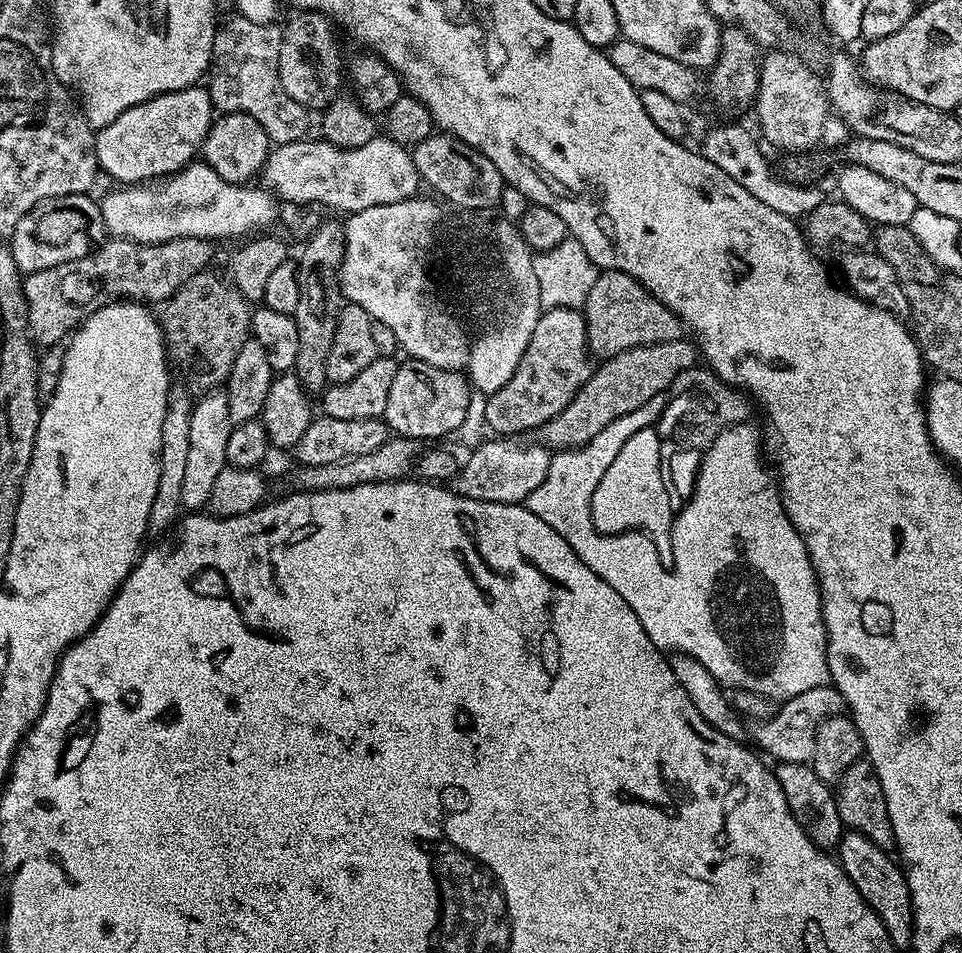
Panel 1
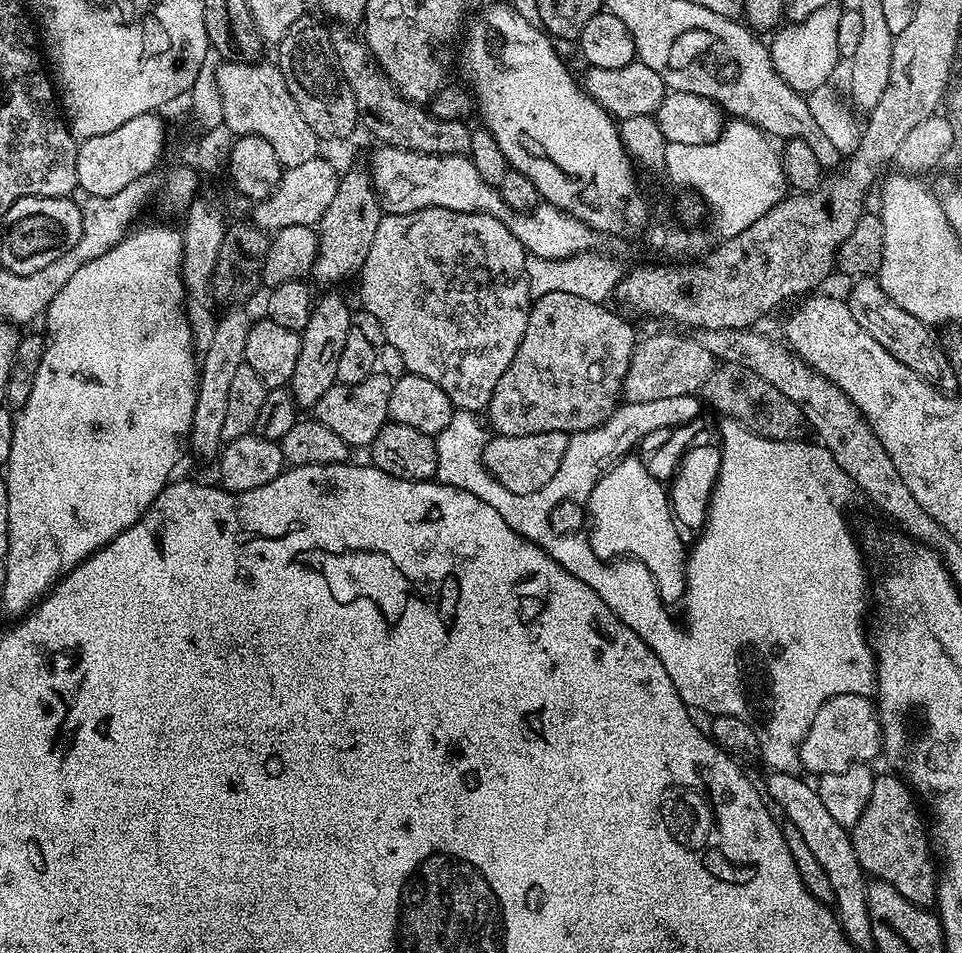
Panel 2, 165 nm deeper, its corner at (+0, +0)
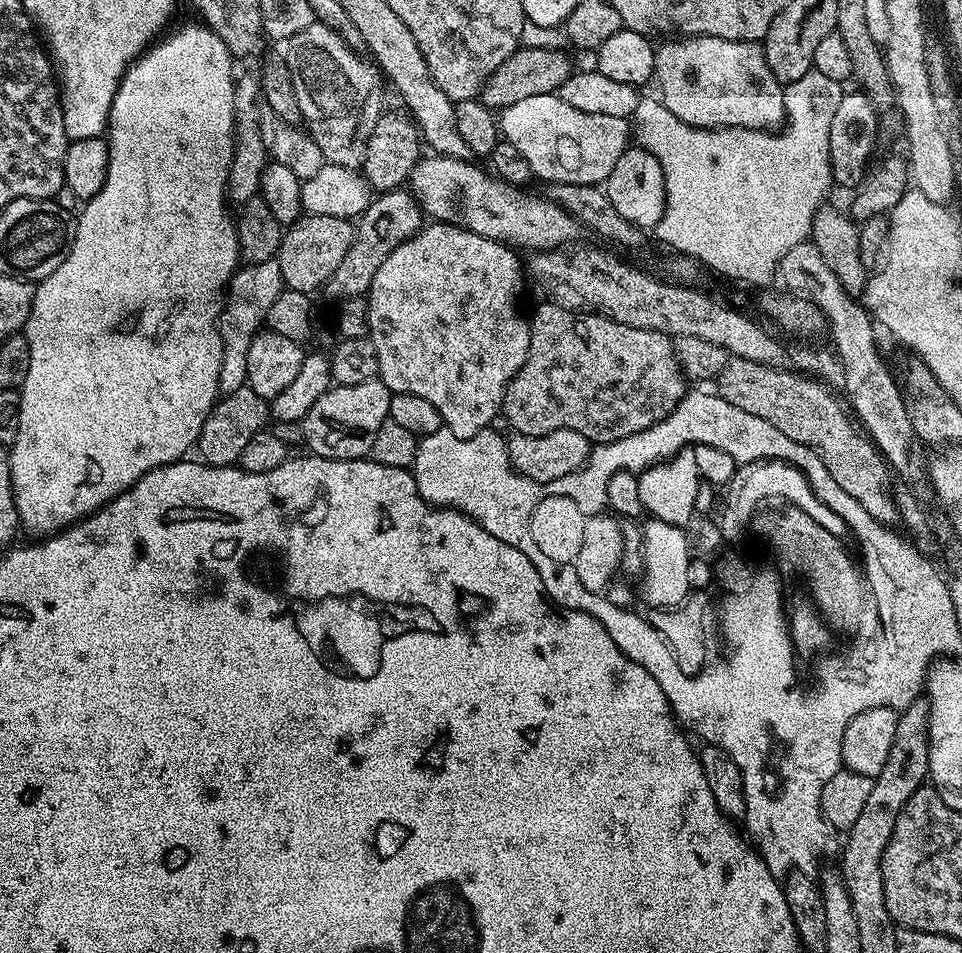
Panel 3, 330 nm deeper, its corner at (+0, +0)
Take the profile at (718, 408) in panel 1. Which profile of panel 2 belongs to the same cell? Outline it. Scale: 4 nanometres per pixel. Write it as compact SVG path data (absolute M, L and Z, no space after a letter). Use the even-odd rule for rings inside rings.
M721 363L712 371L710 378L706 378L702 389L702 400L707 407L709 404L714 411L721 412L719 414L721 417L737 420L750 431L771 440L801 439L800 431L805 431L806 428L800 407L790 402L790 398L786 398L782 390L770 386L766 378L758 378L754 370L746 370L746 366Z

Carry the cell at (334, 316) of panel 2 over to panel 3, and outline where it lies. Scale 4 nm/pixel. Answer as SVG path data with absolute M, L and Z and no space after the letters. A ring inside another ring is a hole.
M398 187L391 192L379 193L355 221L350 250L346 250L338 270L330 274L326 292L329 292L336 302L345 298L363 297L374 282L374 274L378 274L378 266L382 266L382 262L386 262L386 258L390 258L390 254L394 254L394 250L398 250L398 246L402 246L402 242L420 231L421 227L420 204L411 191Z

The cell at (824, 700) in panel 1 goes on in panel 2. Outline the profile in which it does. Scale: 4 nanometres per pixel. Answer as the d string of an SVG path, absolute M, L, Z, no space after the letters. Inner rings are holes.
M842 694L827 700L814 714L814 722L806 734L806 738L800 744L800 768L803 771L816 772L817 777L826 774L838 774L855 764L868 764L875 756L882 752L882 737L880 735L880 717L878 708L869 697L858 694Z

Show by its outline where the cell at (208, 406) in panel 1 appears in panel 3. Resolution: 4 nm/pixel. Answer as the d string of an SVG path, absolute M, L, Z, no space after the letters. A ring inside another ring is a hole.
M274 258L266 262L247 264L233 272L226 289L224 310L218 321L222 338L222 366L218 370L221 393L227 394L247 385L246 354L250 354L250 342L254 342L254 338L265 327L270 306L274 306L274 298L278 298L278 294L284 289L284 279Z

